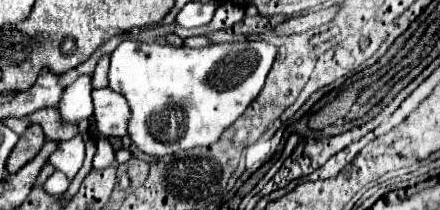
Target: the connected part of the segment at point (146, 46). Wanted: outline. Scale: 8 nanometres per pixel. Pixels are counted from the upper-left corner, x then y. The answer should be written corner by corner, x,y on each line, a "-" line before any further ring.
125,39
111,55
109,87
121,93
131,107
133,115
129,121
129,137
133,143
147,155
173,155
183,149
215,143
221,133
231,127
231,123
235,123
235,119
241,117
257,99
275,57
277,47
267,41
235,41
191,49
161,45
157,41
139,43

